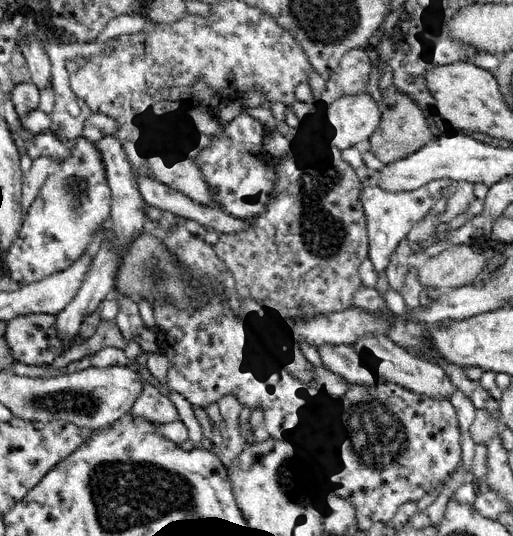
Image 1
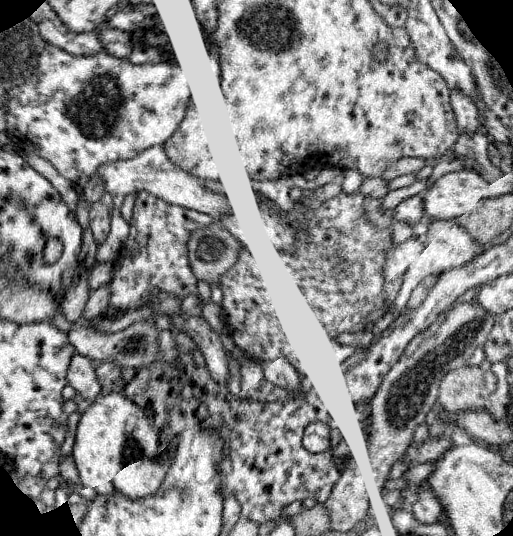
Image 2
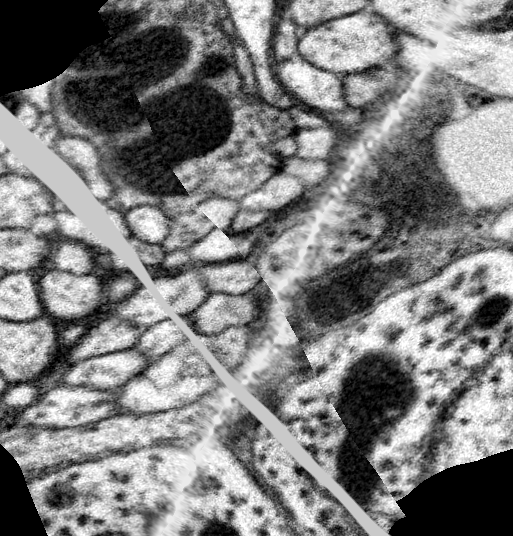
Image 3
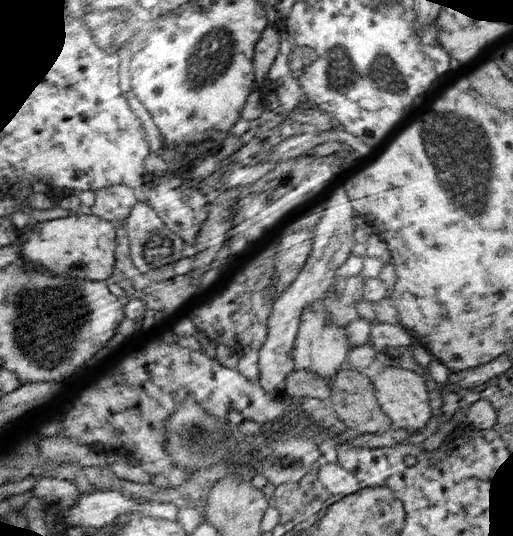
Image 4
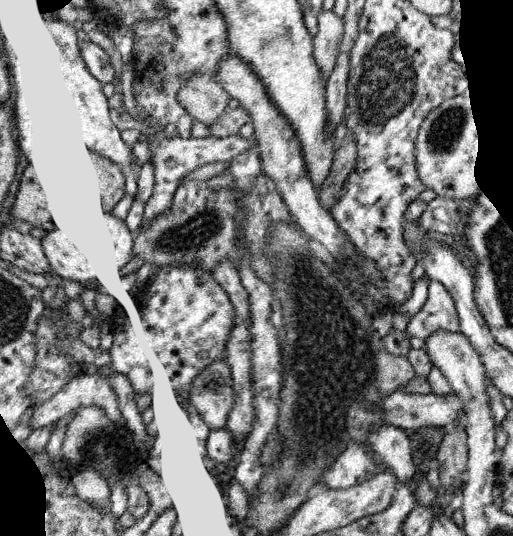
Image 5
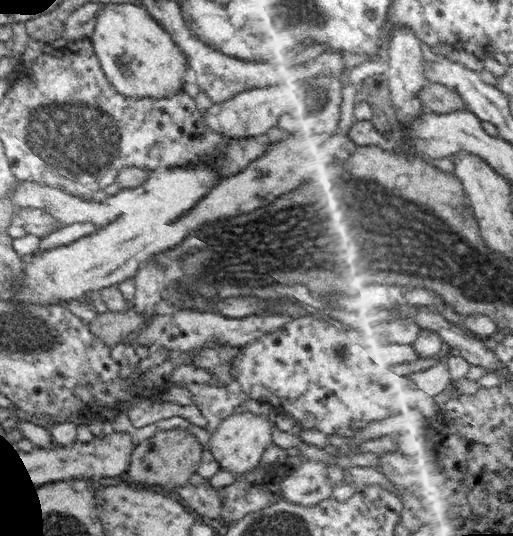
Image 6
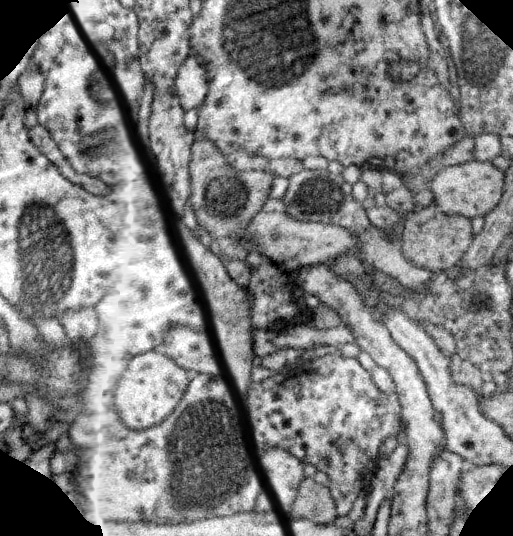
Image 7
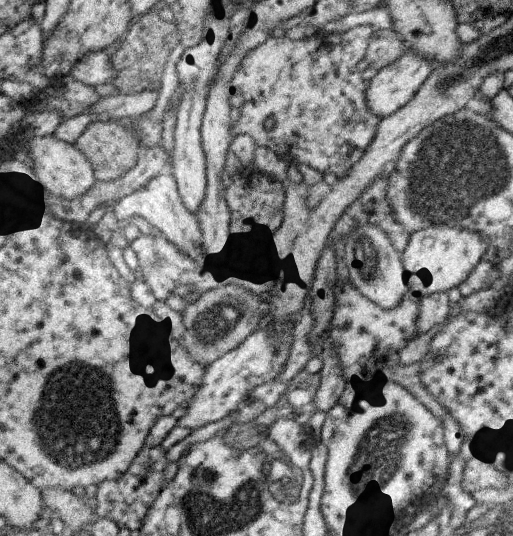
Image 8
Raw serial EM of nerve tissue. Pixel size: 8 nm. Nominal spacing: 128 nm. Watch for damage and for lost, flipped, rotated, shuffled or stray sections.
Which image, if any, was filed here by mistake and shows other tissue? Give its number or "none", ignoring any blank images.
3

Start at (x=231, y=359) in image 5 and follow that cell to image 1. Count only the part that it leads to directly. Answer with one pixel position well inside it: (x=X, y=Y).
(x=158, y=196)

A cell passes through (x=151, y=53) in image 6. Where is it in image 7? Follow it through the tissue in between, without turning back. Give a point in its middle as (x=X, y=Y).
(x=150, y=388)

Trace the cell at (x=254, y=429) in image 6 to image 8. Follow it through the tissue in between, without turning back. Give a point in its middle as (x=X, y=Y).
(x=60, y=168)

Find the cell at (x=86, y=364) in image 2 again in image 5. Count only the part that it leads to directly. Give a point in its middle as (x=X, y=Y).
(x=440, y=311)

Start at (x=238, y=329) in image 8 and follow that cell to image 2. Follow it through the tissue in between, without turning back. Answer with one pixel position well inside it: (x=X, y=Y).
(x=211, y=249)

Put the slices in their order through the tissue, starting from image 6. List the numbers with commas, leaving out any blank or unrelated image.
6, 5, 1, 2, 4, 8, 7

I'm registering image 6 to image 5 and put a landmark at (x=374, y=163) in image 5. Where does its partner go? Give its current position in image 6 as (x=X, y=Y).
(x=160, y=148)

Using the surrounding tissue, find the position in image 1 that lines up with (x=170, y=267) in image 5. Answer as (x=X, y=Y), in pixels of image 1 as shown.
(x=293, y=180)

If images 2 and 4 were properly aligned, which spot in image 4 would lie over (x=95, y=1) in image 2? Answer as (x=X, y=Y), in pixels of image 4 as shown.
(x=457, y=46)

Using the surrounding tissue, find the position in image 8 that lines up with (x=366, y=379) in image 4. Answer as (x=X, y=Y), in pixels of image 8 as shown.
(x=107, y=177)

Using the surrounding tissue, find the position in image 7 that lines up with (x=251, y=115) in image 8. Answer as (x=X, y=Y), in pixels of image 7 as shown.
(x=357, y=368)

